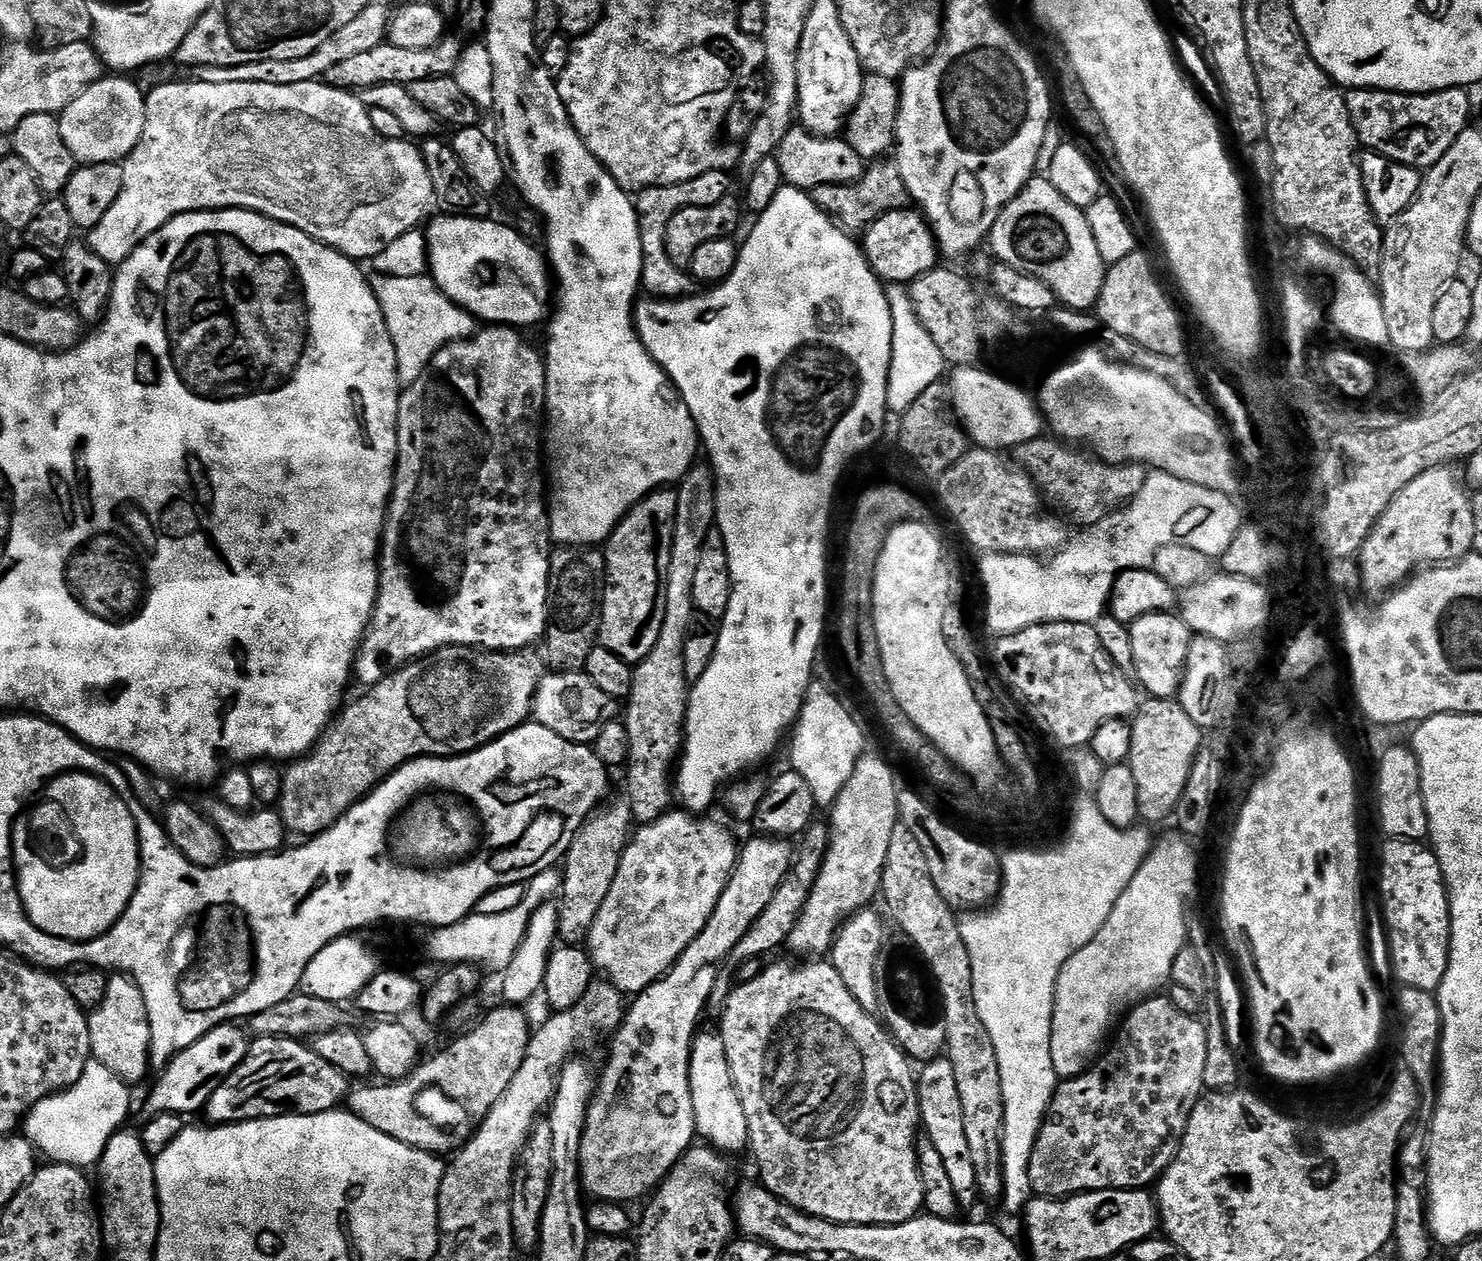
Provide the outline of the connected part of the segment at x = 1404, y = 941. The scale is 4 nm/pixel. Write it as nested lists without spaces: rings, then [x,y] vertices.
[[[1389,839],[1387,843],[1380,856],[1380,896],[1384,899],[1392,968],[1403,987],[1435,993],[1446,974],[1452,937],[1444,875],[1431,847],[1411,840]]]

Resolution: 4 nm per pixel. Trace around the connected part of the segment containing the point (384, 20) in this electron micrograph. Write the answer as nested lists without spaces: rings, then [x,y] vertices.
[[[369,2],[334,38],[322,42],[314,54],[306,54],[306,58],[294,58],[286,62],[252,62],[246,66],[234,66],[222,68],[220,66],[206,66],[195,69],[195,79],[202,82],[270,82],[270,86],[294,86],[298,82],[310,82],[320,80],[330,70],[330,66],[338,66],[338,62],[345,61],[346,58],[353,57],[354,54],[362,54],[366,50],[374,50],[374,46],[385,43],[388,38],[388,25],[390,23],[390,8],[384,4]]]

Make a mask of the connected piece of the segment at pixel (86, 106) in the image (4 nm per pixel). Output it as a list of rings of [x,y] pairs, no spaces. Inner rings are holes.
[[[114,74],[109,78],[102,78],[94,86],[90,86],[64,112],[59,113],[60,129],[66,146],[70,146],[70,154],[74,154],[77,165],[86,164],[120,164],[128,159],[128,155],[135,150],[142,134],[146,130],[146,92],[135,84],[135,79],[125,78]]]

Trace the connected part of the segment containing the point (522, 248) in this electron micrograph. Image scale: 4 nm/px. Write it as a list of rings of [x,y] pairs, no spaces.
[[[455,214],[438,216],[426,228],[430,275],[457,306],[485,325],[515,326],[520,330],[538,323],[540,319],[543,321],[549,315],[550,305],[554,300],[554,280],[550,275],[550,265],[545,253],[541,249],[539,252],[535,243],[523,240],[515,227],[508,225],[507,228],[506,225],[492,220],[493,218]]]

